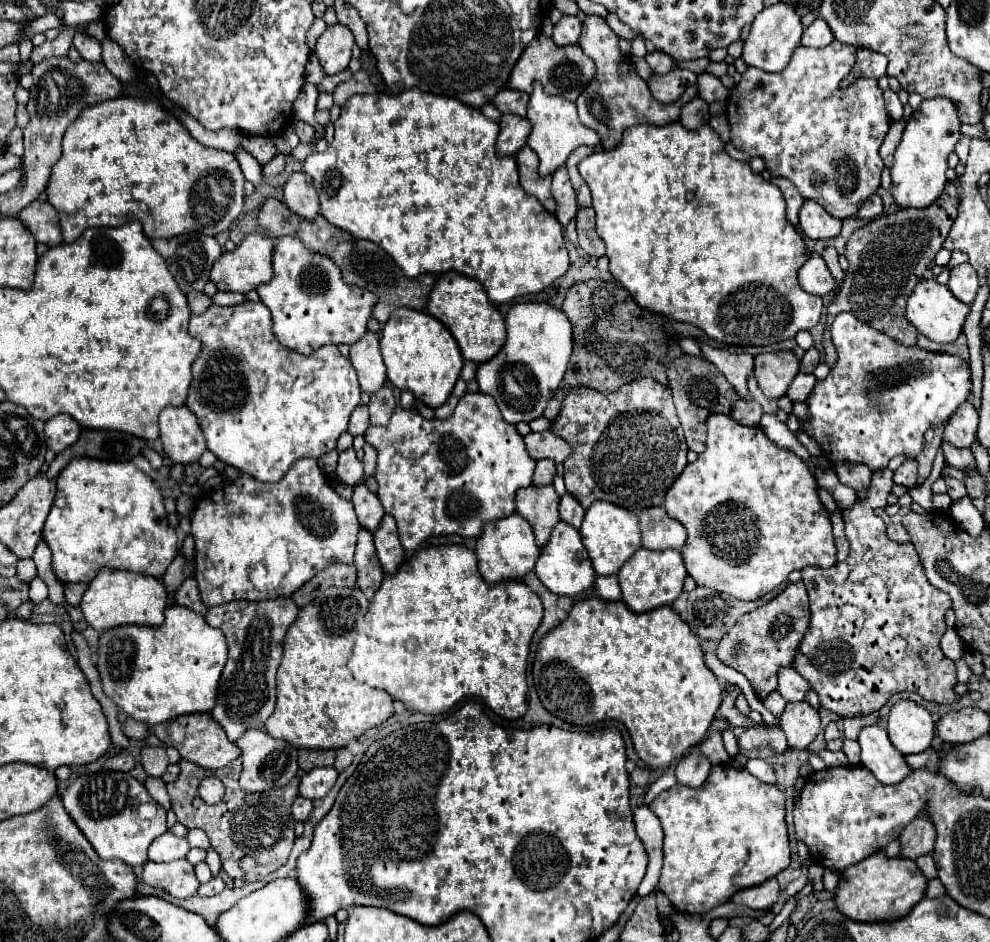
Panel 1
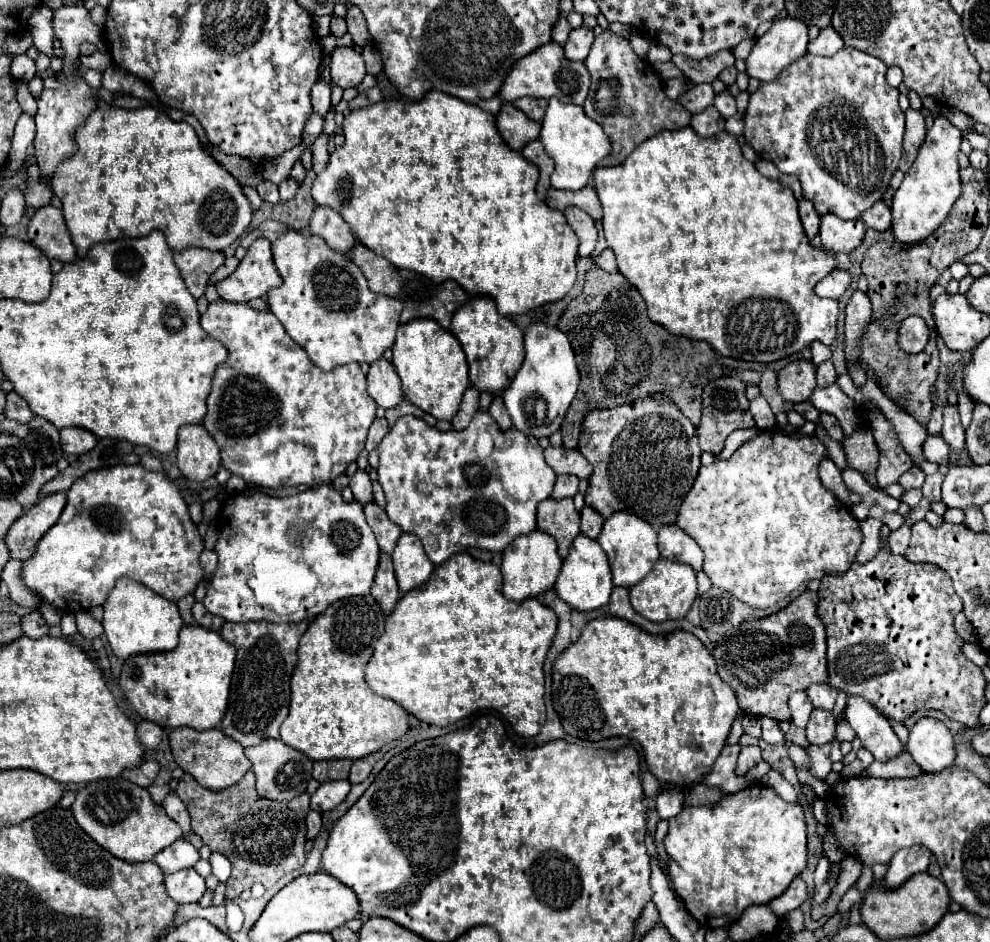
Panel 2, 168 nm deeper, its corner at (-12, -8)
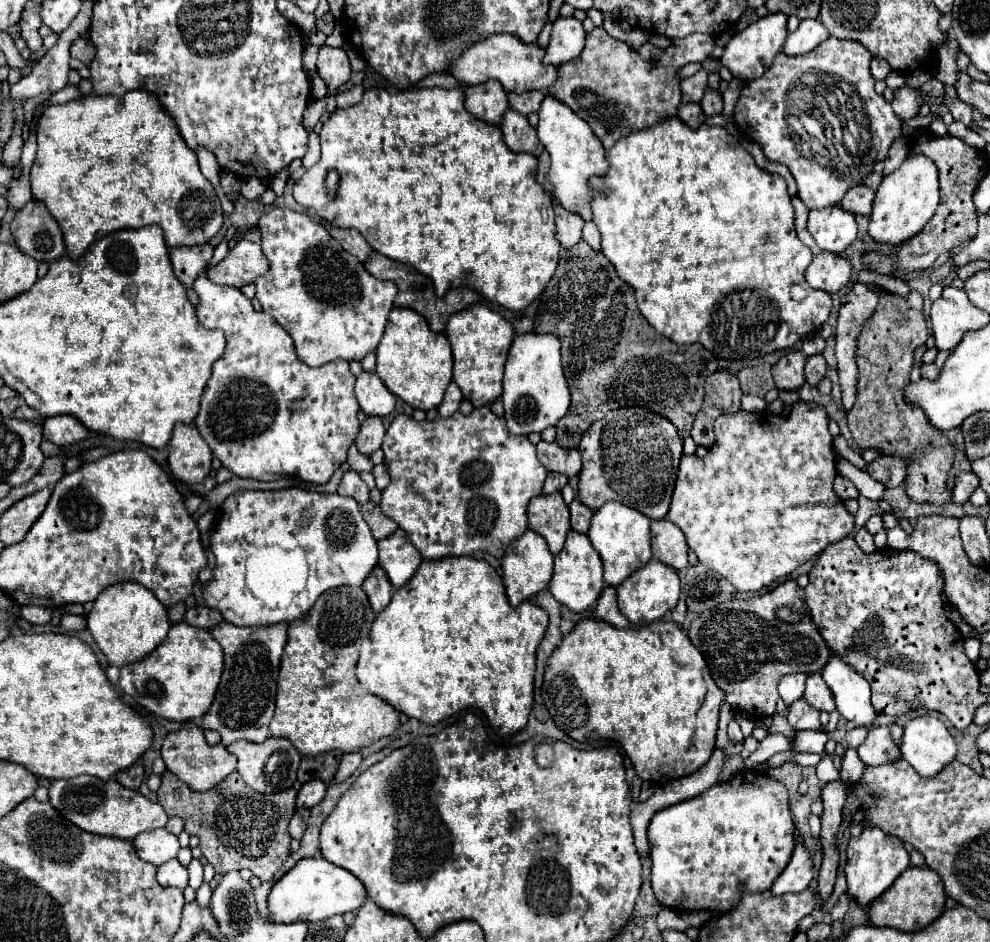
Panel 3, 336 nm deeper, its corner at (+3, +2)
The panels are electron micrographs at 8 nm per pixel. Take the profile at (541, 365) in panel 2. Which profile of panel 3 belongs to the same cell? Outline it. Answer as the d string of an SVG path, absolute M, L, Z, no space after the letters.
M515 334L507 354L501 400L505 406L507 428L515 436L543 432L565 416L569 408L569 388L561 368L559 340L553 334Z

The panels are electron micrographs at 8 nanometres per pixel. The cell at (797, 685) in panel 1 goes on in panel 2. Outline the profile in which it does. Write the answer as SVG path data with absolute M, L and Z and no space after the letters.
M812 684L808 690L808 698L814 704L814 708L822 708L822 710L832 710L836 704L836 696L838 690L830 684Z

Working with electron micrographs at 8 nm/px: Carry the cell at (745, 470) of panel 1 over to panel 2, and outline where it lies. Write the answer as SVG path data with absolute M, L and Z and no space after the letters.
M772 428L744 442L730 460L700 466L676 524L702 546L706 554L702 570L714 586L728 590L752 608L768 608L784 600L802 582L848 570L862 544L862 530L850 510L844 510L844 504L820 482L818 466L826 456L828 450L816 434L786 434Z

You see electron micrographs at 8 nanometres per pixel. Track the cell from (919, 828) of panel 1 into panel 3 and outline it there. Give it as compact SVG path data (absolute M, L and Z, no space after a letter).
M865 828L859 838L849 840L847 858L847 890L861 906L867 906L871 900L881 896L895 882L895 878L909 866L909 852L905 850L903 842L895 836L875 838L875 828Z

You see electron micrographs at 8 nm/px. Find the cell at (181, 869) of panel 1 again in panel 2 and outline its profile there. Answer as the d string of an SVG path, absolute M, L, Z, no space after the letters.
M186 868L166 876L166 890L176 902L188 904L188 902L198 902L206 892L206 886L204 878L194 868Z

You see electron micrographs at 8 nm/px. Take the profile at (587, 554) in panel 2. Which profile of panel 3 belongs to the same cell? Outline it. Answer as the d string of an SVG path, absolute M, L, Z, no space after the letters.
M569 530L563 550L559 554L555 554L555 570L553 570L553 576L551 576L551 582L549 582L549 592L561 604L571 608L573 612L583 612L597 602L603 586L605 586L603 564L601 564L601 558L599 558L597 550L587 540L587 534Z

